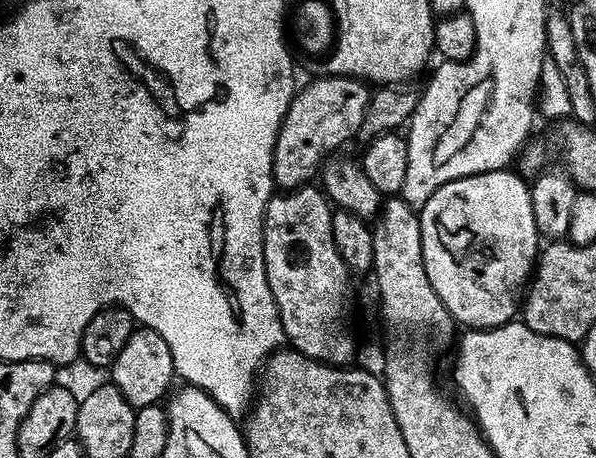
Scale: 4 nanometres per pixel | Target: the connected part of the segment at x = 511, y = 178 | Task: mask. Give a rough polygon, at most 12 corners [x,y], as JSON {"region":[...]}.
{"region":[[513,170],[447,182],[419,210],[450,317],[510,323],[539,233]]}

